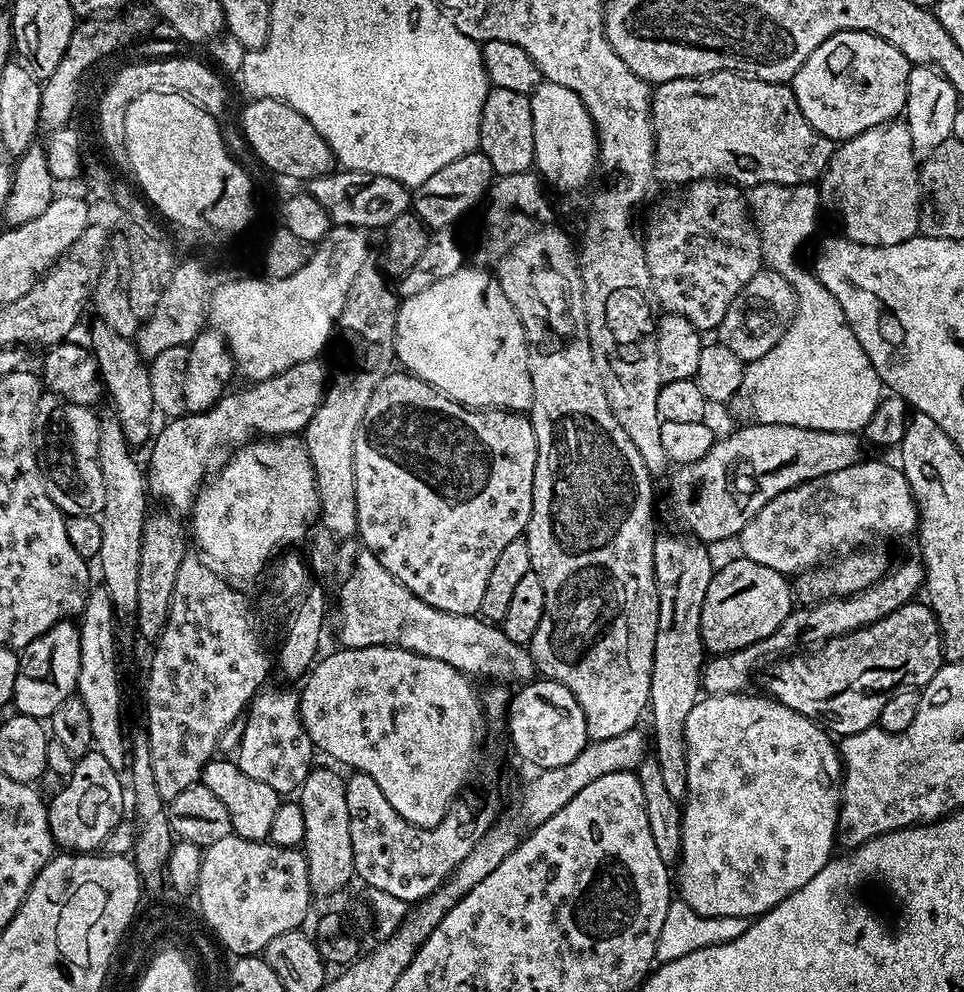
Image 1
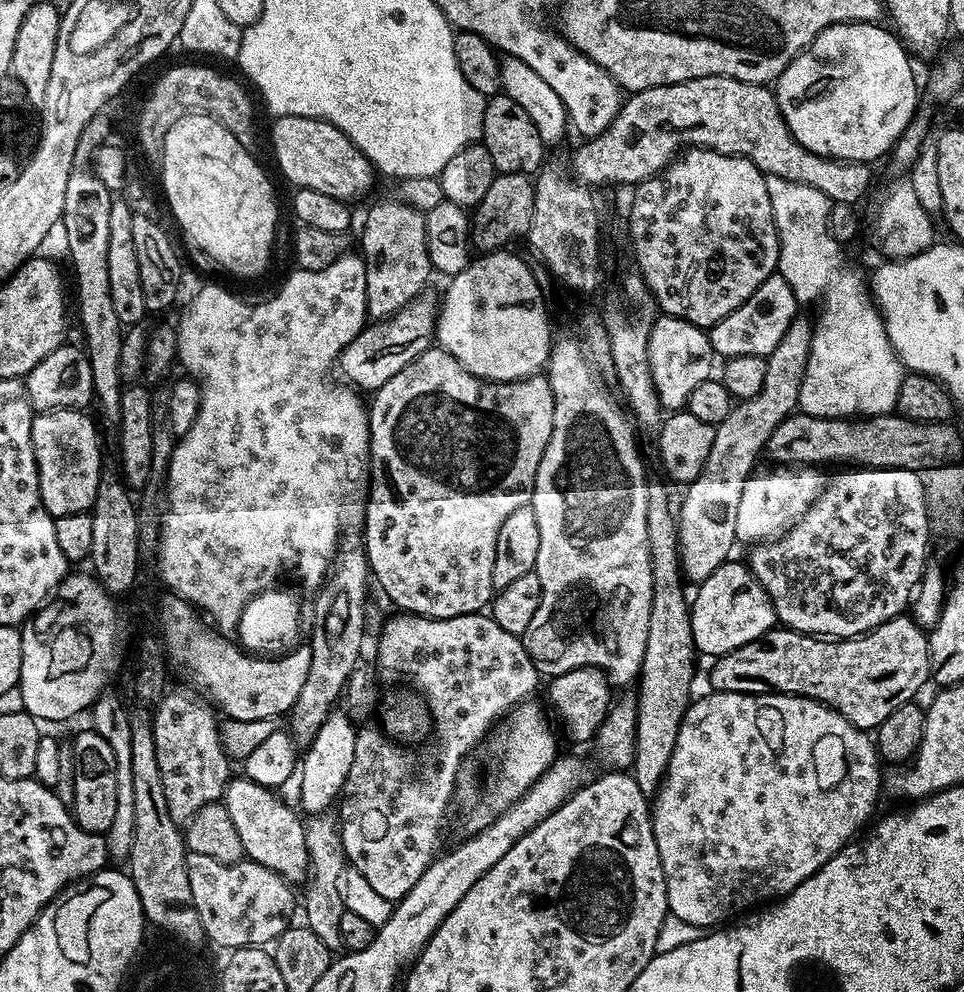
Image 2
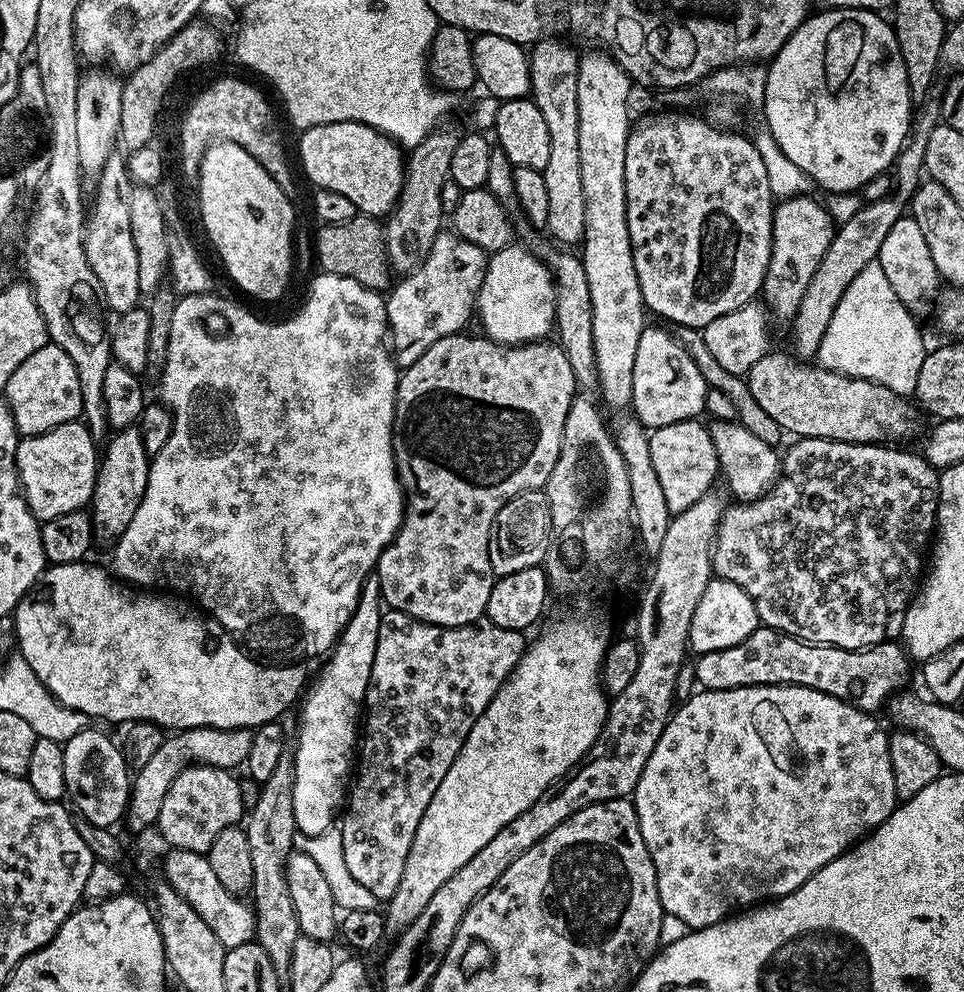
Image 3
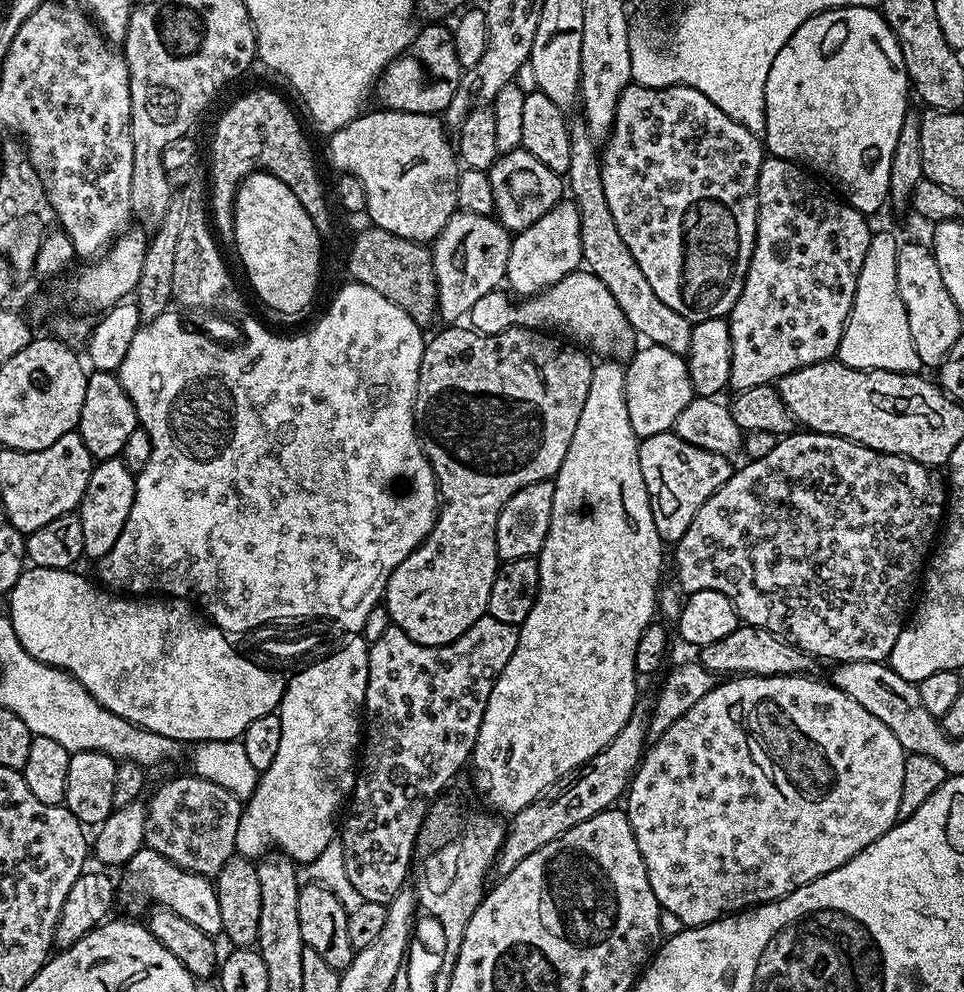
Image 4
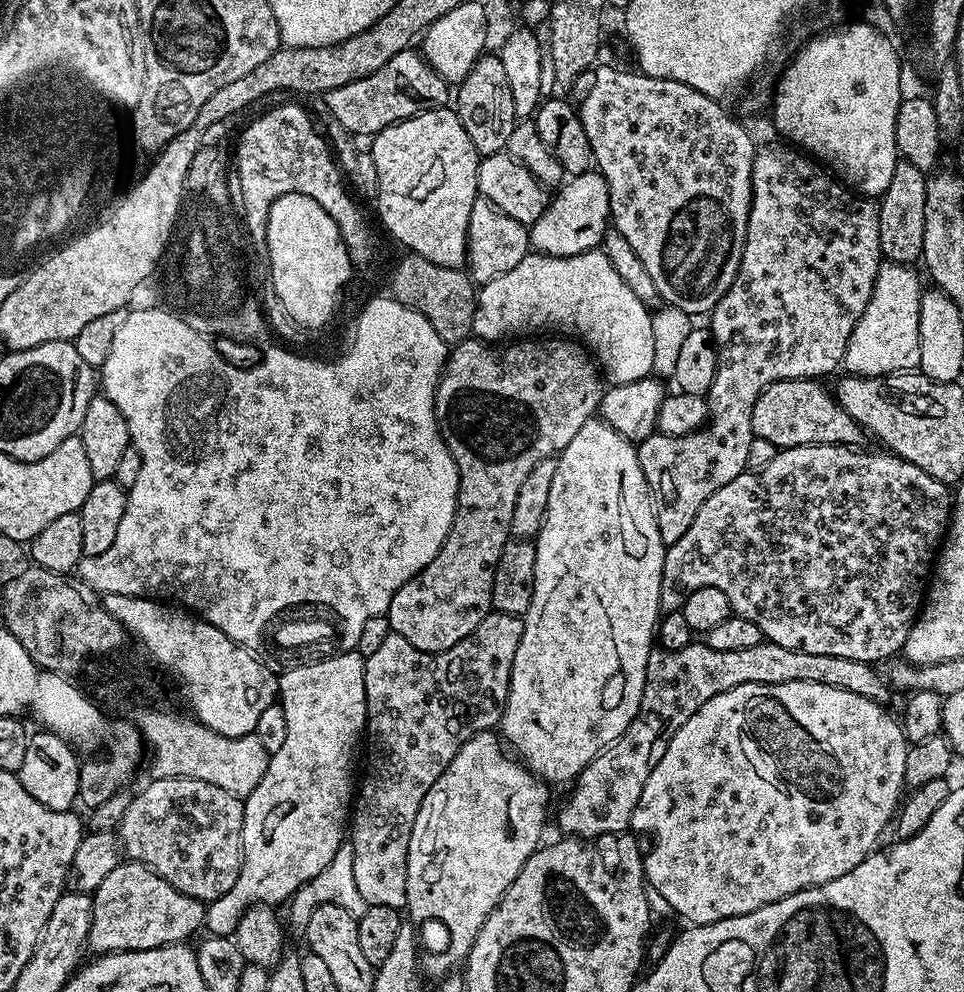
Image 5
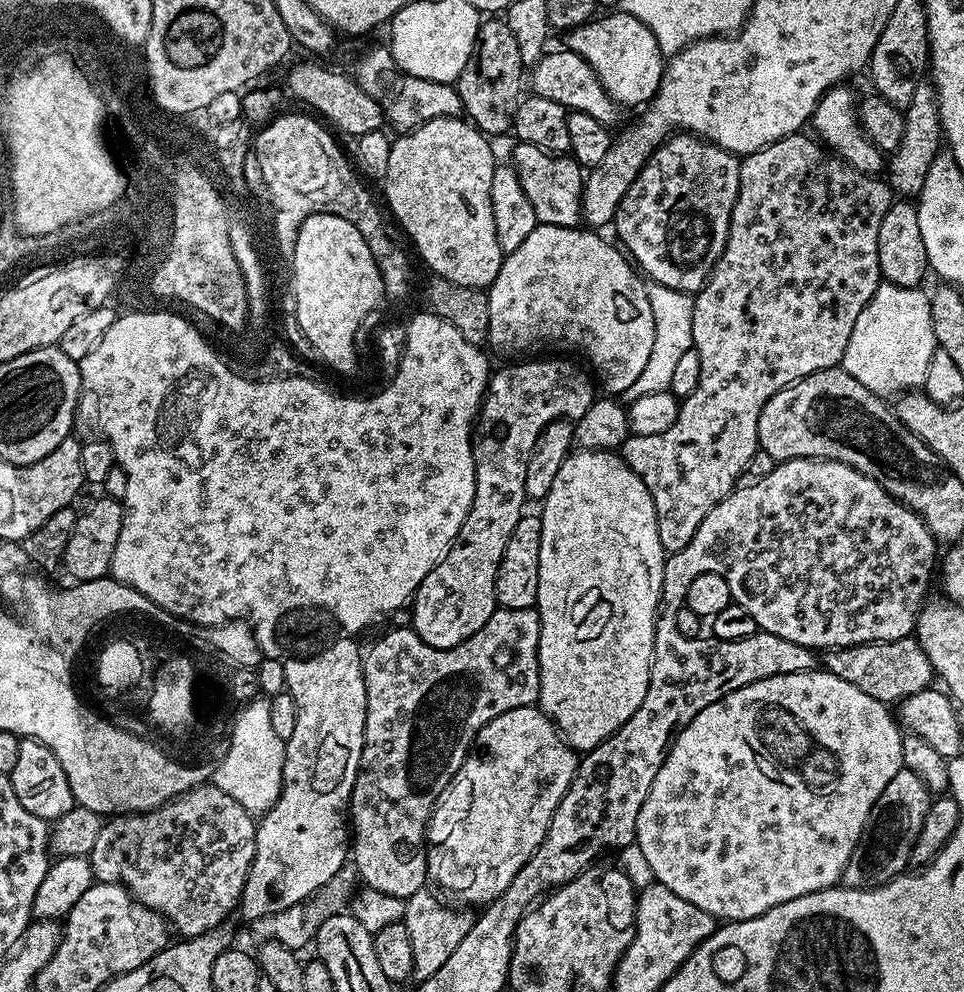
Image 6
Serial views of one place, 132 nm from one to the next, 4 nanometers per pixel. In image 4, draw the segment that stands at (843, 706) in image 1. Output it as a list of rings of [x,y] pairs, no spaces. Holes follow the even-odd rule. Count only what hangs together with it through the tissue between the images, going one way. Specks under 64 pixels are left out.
[[[744,624],[734,629],[730,634],[726,634],[726,638],[718,638],[718,642],[710,642],[704,648],[699,649],[698,663],[717,677],[735,678],[738,676],[795,676],[804,674],[809,671],[808,667],[814,663],[814,660],[802,649],[788,644],[781,637],[767,632],[765,629],[756,628],[754,625]]]

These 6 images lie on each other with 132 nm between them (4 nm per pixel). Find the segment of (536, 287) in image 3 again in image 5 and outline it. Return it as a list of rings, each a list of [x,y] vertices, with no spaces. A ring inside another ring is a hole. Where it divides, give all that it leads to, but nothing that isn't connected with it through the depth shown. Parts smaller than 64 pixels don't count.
[[[589,170],[577,176],[568,176],[556,193],[549,199],[542,218],[530,226],[531,247],[546,256],[573,256],[599,249],[612,215],[604,175],[599,170]]]

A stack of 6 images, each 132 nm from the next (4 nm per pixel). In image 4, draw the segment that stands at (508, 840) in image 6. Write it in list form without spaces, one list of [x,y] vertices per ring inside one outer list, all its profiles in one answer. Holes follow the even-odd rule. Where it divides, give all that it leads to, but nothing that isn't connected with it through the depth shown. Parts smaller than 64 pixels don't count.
[[[444,798],[437,799],[432,805],[426,826],[420,830],[419,847],[436,848],[414,872],[416,884],[414,892],[418,904],[425,908],[431,919],[438,919],[442,931],[446,934],[448,948],[458,954],[462,946],[462,938],[474,910],[484,899],[486,883],[484,879],[488,871],[493,871],[496,857],[504,844],[506,824],[495,815],[476,816],[468,825],[460,824],[460,816],[452,804],[447,804]],[[496,819],[496,820],[495,820]],[[417,871],[417,872],[416,872]]]

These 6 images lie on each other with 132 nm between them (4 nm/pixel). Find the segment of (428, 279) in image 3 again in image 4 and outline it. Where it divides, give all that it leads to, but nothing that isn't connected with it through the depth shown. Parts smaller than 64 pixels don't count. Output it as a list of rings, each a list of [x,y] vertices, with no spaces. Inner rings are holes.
[[[457,211],[431,245],[432,269],[436,275],[436,310],[444,322],[460,322],[469,315],[482,294],[497,291],[505,283],[512,236],[492,216]]]

